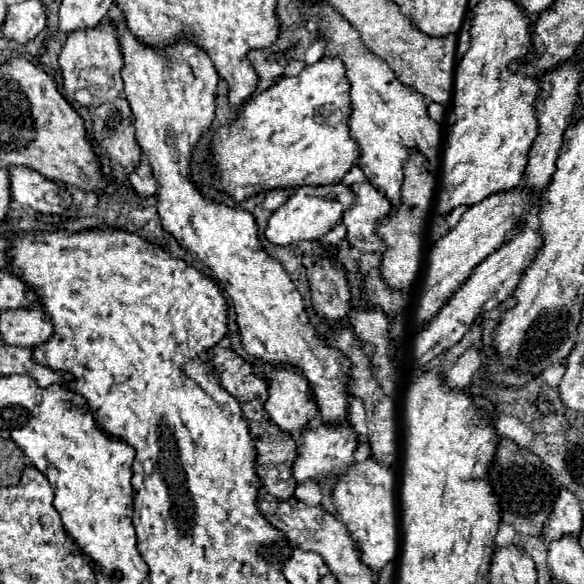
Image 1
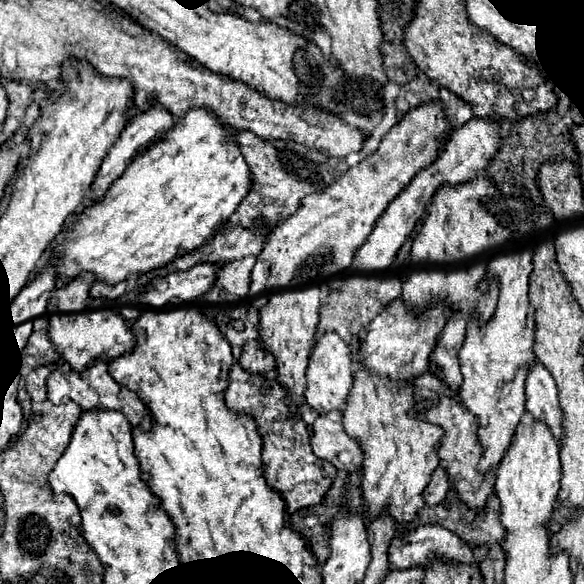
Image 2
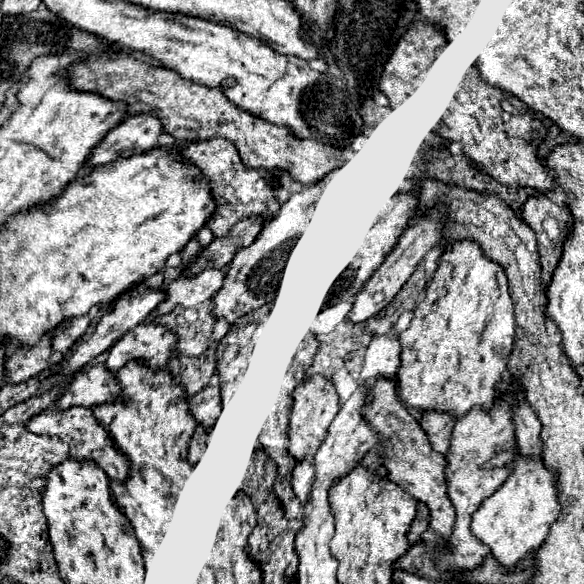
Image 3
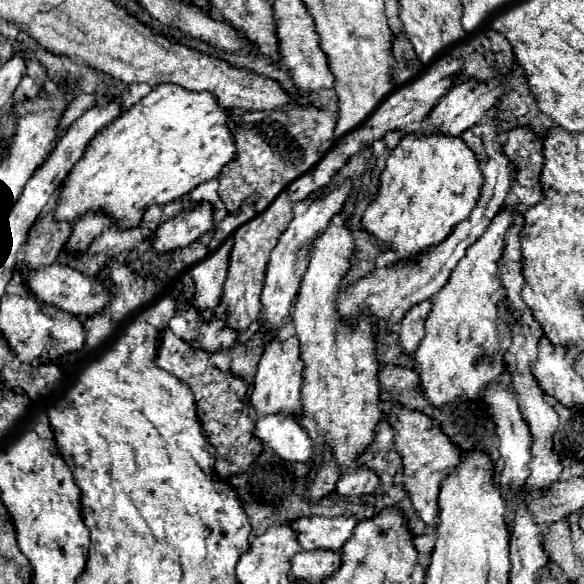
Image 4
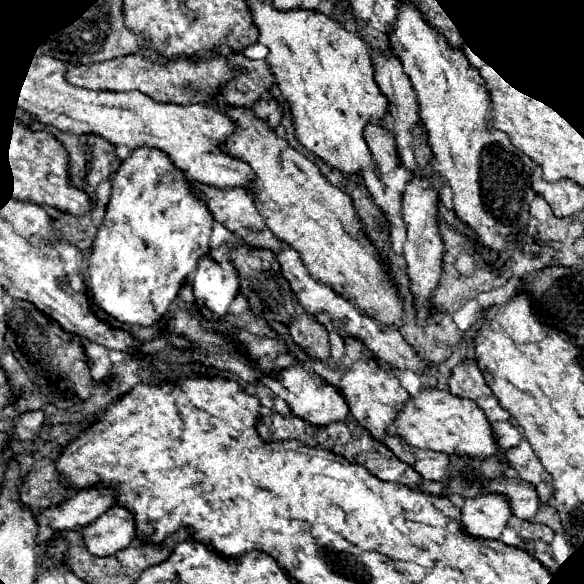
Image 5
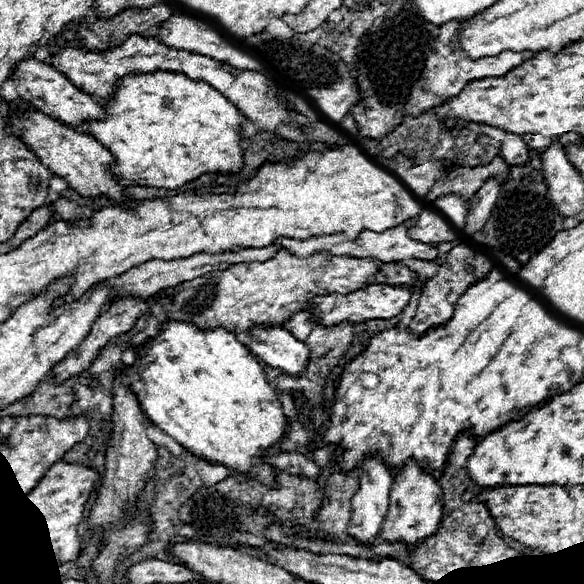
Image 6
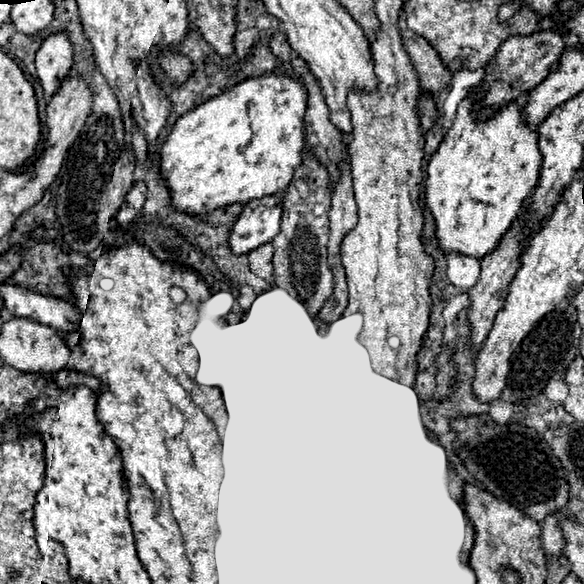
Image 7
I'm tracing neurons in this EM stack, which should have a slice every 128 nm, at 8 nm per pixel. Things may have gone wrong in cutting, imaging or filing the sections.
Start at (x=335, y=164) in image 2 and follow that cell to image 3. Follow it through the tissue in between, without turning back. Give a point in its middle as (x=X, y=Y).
(x=241, y=193)

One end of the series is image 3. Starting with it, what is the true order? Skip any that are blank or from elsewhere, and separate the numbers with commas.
3, 2, 4, 6, 7, 5, 1

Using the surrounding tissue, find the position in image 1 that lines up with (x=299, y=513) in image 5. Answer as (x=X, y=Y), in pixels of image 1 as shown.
(x=182, y=449)

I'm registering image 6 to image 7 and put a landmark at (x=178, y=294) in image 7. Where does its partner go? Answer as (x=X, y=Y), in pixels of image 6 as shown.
(x=353, y=386)

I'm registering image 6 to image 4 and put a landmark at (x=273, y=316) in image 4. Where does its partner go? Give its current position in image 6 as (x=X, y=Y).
(x=380, y=246)

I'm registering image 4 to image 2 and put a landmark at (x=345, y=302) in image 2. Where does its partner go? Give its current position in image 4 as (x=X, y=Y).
(x=299, y=286)

